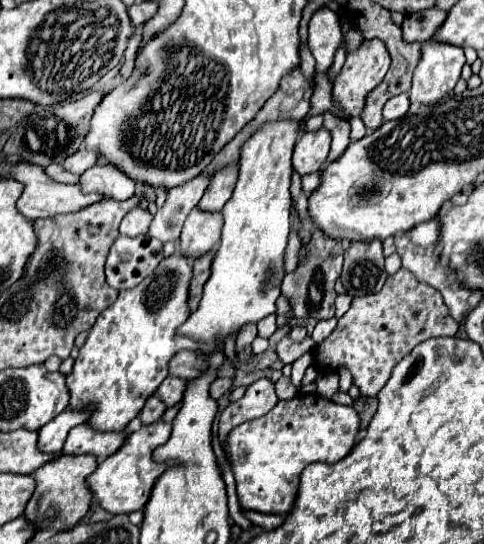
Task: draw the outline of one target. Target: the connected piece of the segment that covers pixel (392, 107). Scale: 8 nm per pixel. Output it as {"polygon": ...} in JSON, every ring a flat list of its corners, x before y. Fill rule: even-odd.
{"polygon":[[405,92,405,94,397,94,397,96,393,96,393,98,385,104,385,108,383,108,383,118,385,118,385,120,397,120,397,118,401,118,407,110,409,110,409,94,407,94,407,92]]}

